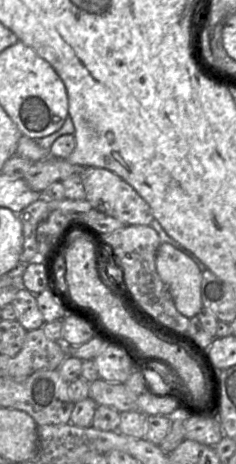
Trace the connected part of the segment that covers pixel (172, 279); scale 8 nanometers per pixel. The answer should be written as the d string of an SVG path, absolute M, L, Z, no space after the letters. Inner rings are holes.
M161 243L157 249L155 265L176 309L187 318L196 316L203 305L202 272L195 262L169 243Z

